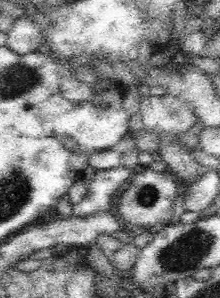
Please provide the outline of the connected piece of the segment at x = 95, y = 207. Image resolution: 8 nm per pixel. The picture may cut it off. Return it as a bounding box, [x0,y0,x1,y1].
[67,166,134,217]

